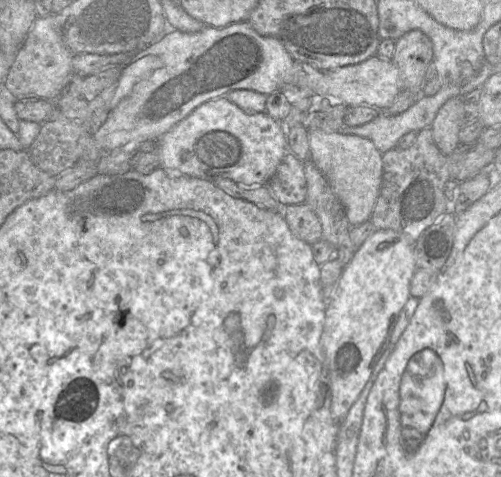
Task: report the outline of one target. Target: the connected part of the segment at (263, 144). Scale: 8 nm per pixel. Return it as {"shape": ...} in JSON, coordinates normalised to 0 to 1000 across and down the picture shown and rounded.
{"shape":[[[451,203],[417,210],[353,258],[315,294],[321,350],[341,363],[427,377],[435,371],[463,375],[491,392],[531,388],[547,369],[575,317],[571,273],[561,256],[531,235],[497,239]]]}

